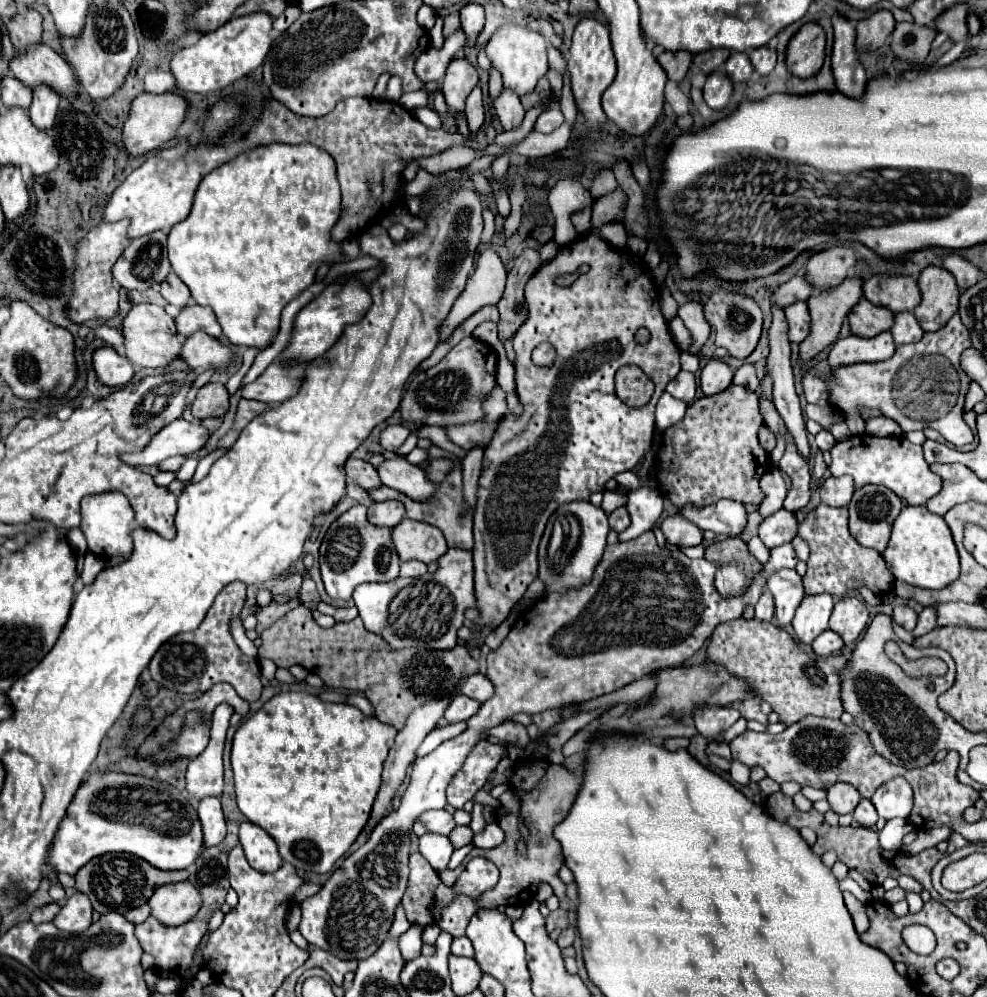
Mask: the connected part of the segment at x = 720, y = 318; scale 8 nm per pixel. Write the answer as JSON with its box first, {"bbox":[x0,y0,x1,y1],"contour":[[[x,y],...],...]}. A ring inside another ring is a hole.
{"bbox":[705,287,763,359],"contour":[[[719,287],[711,293],[709,303],[705,305],[705,315],[715,331],[715,345],[717,347],[725,347],[729,351],[729,355],[737,357],[737,359],[745,359],[747,355],[753,353],[753,349],[759,341],[761,323],[763,323],[763,313],[761,313],[759,305],[755,303],[755,299]]]}

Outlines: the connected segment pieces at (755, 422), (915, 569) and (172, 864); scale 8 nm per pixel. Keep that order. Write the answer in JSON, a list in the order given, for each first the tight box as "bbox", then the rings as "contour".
[{"bbox":[655,385,769,509],"contour":[[[731,385],[723,393],[697,399],[695,403],[689,405],[685,417],[679,423],[663,431],[663,447],[655,461],[655,479],[659,491],[667,495],[677,509],[681,509],[689,501],[701,507],[701,505],[715,503],[723,497],[741,503],[759,505],[763,499],[763,493],[759,489],[759,479],[769,469],[769,457],[757,441],[757,431],[761,423],[763,417],[759,413],[759,397],[747,391],[745,387]]]},{"bbox":[883,505,959,589],"contour":[[[905,505],[901,509],[893,525],[889,545],[883,551],[883,559],[895,579],[923,589],[943,589],[959,577],[959,553],[951,531],[941,515],[929,513],[925,507]]]},{"bbox":[49,773,205,875],"contour":[[[91,773],[85,783],[81,783],[73,803],[67,809],[65,819],[61,821],[55,839],[51,843],[49,855],[51,855],[51,865],[59,869],[61,873],[75,875],[79,867],[89,863],[93,857],[103,855],[103,853],[131,853],[137,855],[145,861],[149,861],[153,867],[159,869],[187,869],[197,861],[197,857],[203,853],[205,843],[203,843],[203,831],[201,831],[201,821],[197,817],[197,809],[189,803],[187,795],[171,787],[169,783],[139,777],[139,775],[129,775],[129,773]]]}]

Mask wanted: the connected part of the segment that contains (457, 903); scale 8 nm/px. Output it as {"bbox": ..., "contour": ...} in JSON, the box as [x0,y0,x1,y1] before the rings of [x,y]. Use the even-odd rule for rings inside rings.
{"bbox":[439,763,583,937],"contour":[[[551,763],[551,765],[547,767],[547,773],[545,773],[545,777],[541,779],[539,787],[535,787],[529,795],[521,795],[521,815],[523,815],[523,819],[525,819],[525,825],[527,825],[529,833],[531,833],[531,837],[527,839],[527,853],[525,853],[525,855],[519,855],[517,849],[515,849],[515,843],[517,843],[517,839],[521,837],[521,835],[519,835],[519,829],[517,829],[517,819],[515,819],[511,813],[501,813],[501,815],[497,817],[497,823],[499,823],[501,829],[507,833],[503,845],[488,850],[474,847],[473,851],[463,859],[463,863],[461,863],[457,869],[445,869],[445,871],[441,871],[441,879],[443,879],[445,885],[453,885],[455,879],[459,877],[459,873],[463,871],[463,867],[465,867],[473,857],[487,857],[487,859],[493,861],[493,863],[497,865],[497,869],[501,871],[499,883],[497,883],[493,889],[485,891],[477,901],[465,897],[465,895],[455,897],[455,901],[449,905],[449,909],[445,909],[443,919],[439,921],[439,927],[441,927],[443,931],[451,933],[453,937],[465,935],[467,923],[469,923],[469,919],[475,915],[477,907],[487,907],[487,909],[491,909],[491,907],[507,905],[509,901],[511,901],[511,905],[529,903],[529,901],[535,897],[537,887],[539,887],[541,881],[547,881],[547,883],[553,887],[555,895],[559,897],[561,909],[565,909],[565,911],[569,911],[571,907],[575,909],[575,903],[573,903],[573,901],[567,897],[567,893],[565,893],[567,885],[559,879],[559,869],[561,869],[561,865],[565,863],[565,857],[563,857],[563,849],[561,849],[559,841],[553,837],[553,829],[555,829],[555,825],[559,825],[559,823],[567,817],[569,809],[571,809],[573,803],[575,803],[575,797],[577,797],[581,785],[583,785],[583,777],[581,777],[581,775],[569,771],[569,769],[563,767],[563,765]]]}

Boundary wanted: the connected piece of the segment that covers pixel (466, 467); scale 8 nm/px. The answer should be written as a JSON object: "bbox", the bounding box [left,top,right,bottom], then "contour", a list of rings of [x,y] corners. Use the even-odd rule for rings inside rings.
{"bbox":[461,445,483,507],"contour":[[[475,445],[467,451],[467,455],[461,461],[463,467],[463,481],[465,481],[465,501],[473,507],[475,505],[475,491],[477,481],[481,473],[481,459],[483,459],[483,445]]]}

